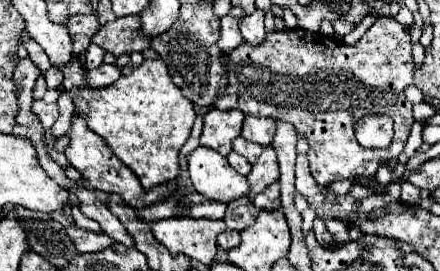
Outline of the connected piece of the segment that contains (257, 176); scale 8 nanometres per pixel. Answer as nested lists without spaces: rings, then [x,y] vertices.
[[[263,147],[261,157],[257,159],[257,163],[253,163],[251,173],[247,175],[249,197],[265,191],[265,187],[275,183],[277,179],[279,179],[279,165],[277,165],[277,159],[275,159],[275,149]]]

